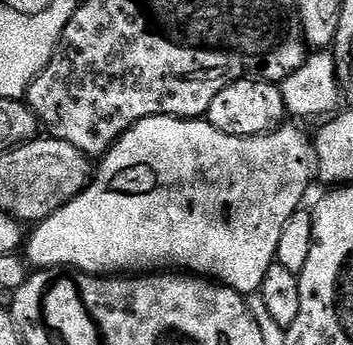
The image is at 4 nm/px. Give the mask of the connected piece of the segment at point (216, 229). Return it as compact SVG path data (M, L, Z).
M154 115L142 119L129 128L121 138L111 146L110 151L102 156L103 168L92 174L91 182L79 195L73 197L61 209L57 209L48 219L43 220L30 232L25 243L25 258L32 268L46 269L62 267L84 271L87 275L119 277L124 273L159 273L164 269L178 269L195 277L206 277L224 287L231 287L244 297L250 297L259 290L269 265L276 262L277 241L281 241L281 229L285 221L293 217L295 211L304 206L303 198L307 195L307 186L313 183L315 168L315 148L312 136L306 135L299 127L280 126L266 135L230 135L219 131L213 124L198 119L174 119L171 115Z

